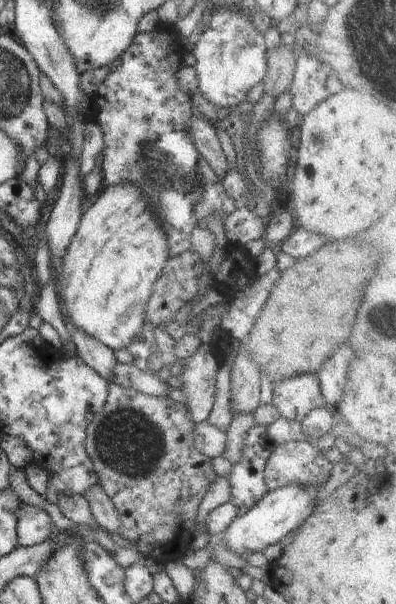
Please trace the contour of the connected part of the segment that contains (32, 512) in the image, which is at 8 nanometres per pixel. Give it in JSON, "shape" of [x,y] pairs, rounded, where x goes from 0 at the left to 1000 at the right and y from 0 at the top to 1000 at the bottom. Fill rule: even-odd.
{"shape":[[[53,834],[40,849],[40,884],[53,904],[91,904],[149,881],[129,854],[98,838]]]}

